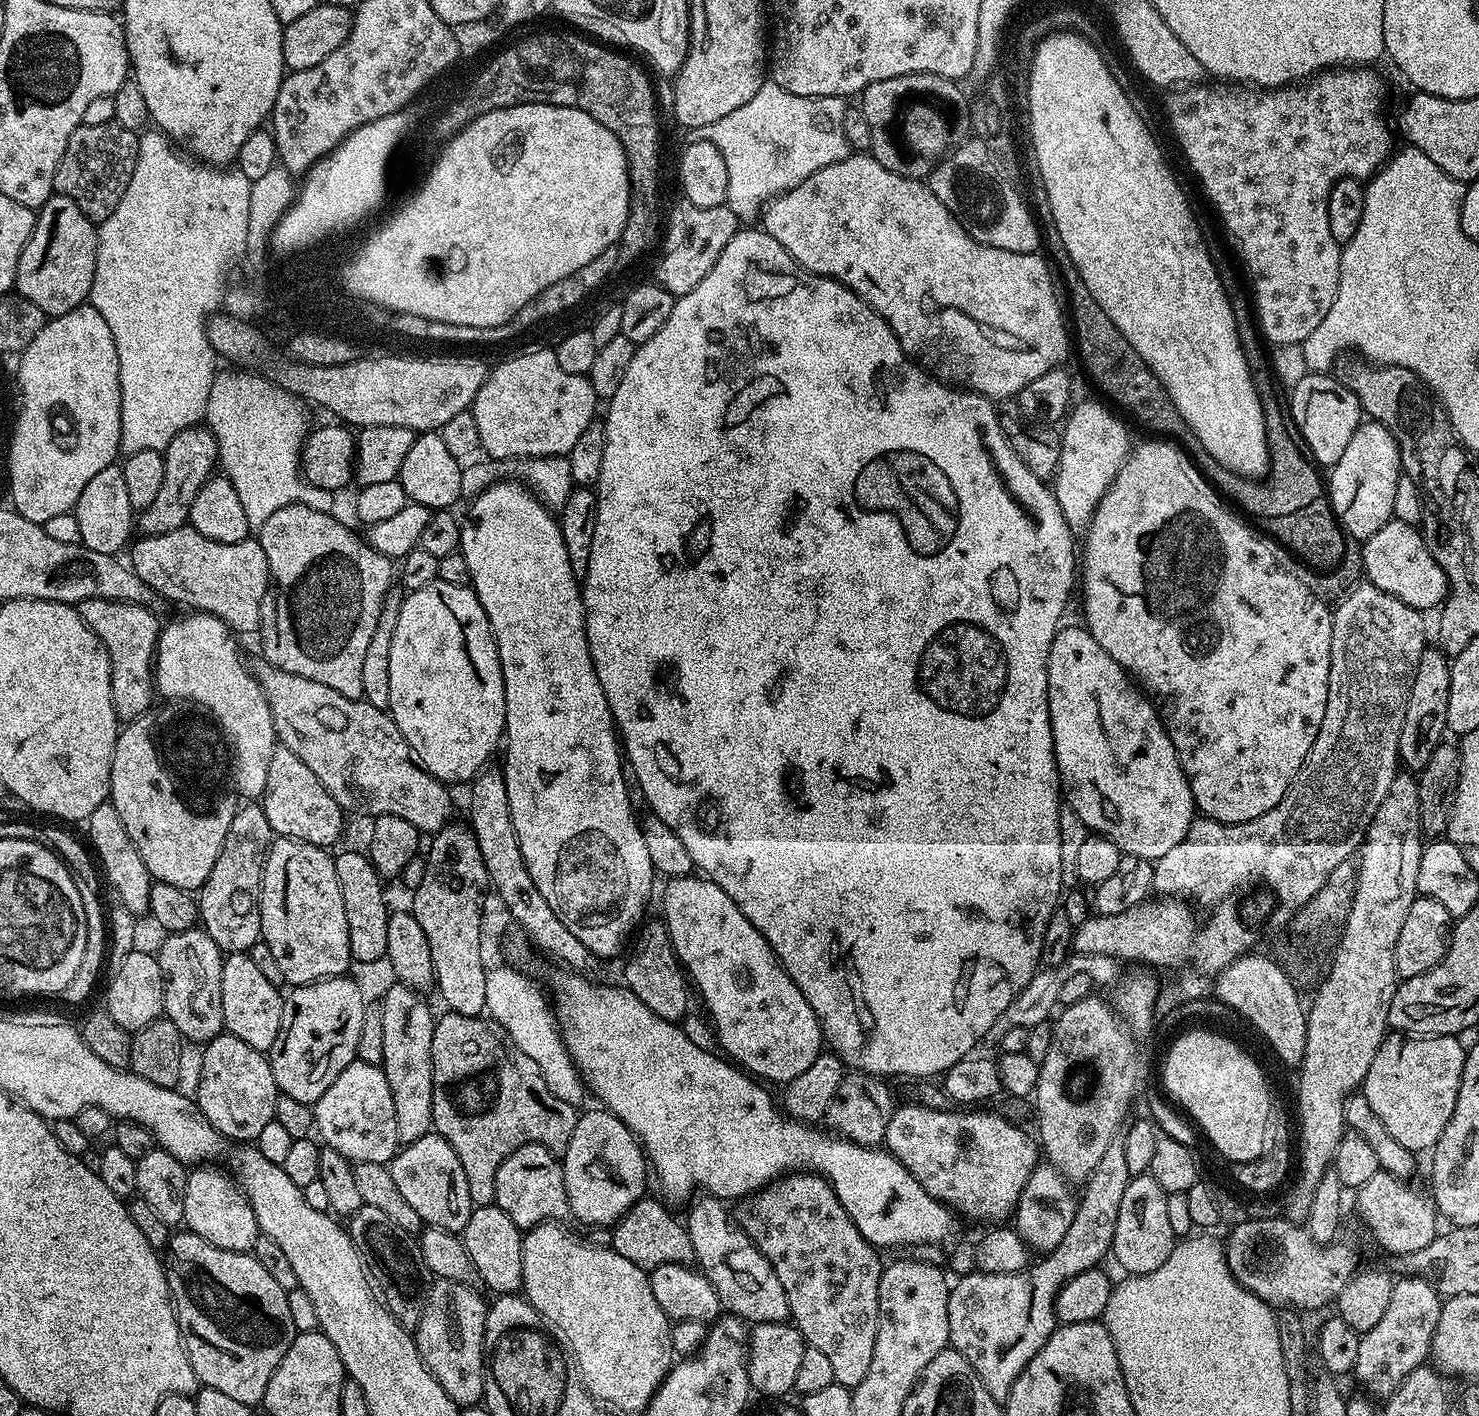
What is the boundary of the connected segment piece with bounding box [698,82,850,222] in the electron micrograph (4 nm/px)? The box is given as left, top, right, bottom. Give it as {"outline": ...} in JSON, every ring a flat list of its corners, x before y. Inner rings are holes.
{"outline":[[765,82,746,106,698,130,699,139,714,142,726,158,726,206,737,221,755,221,769,200,849,156,846,130,842,130,845,107,839,96,799,96]]}

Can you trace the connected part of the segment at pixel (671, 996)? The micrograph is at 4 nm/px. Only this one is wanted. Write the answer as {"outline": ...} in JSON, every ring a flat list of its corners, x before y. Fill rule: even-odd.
{"outline":[[656,918,648,925,646,924,635,933,634,939,631,941,630,951,627,953,628,961,624,964,623,983,638,998,642,998,642,1002,646,1002,646,1006,650,1010,654,1010,654,1014,658,1014,658,1018,680,1022,690,1012,690,1006,688,1006,690,982,680,961,676,959,672,939,663,919]]}

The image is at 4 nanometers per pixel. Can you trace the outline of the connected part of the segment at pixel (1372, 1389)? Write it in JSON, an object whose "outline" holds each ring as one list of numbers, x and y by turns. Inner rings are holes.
{"outline":[[1417,1274,1405,1276,1393,1283,1386,1314,1382,1314,1382,1319,1376,1323,1374,1330,1361,1335,1358,1346,1354,1379,1369,1397,1390,1397,1411,1371,1429,1359,1441,1303,1442,1297,1431,1279]]}

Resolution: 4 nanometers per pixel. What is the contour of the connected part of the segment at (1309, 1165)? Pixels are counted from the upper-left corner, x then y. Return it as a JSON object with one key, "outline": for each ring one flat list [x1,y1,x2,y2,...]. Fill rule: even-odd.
{"outline":[[1398,774,1382,798,1382,806,1374,810,1374,818,1366,830,1364,840,1358,849,1356,867,1356,890,1344,926,1340,930,1338,943,1331,953,1332,965,1328,977,1320,984,1312,1008,1307,1009,1308,1029,1306,1030,1306,1054,1298,1065,1298,1114,1300,1116,1300,1138,1296,1140,1296,1166,1300,1168,1300,1178,1296,1188,1286,1202,1285,1217,1297,1222,1308,1217,1313,1191,1322,1174,1329,1171,1337,1144,1346,1131,1344,1122,1345,1102,1351,1090,1357,1089,1364,1081,1374,1054,1382,1046,1389,1031,1388,1015,1390,1002,1396,993,1398,977,1394,966,1394,946,1398,946,1398,934,1402,922,1410,914,1410,906,1417,900,1418,862,1422,858,1422,833,1418,814,1418,780,1412,774]]}

